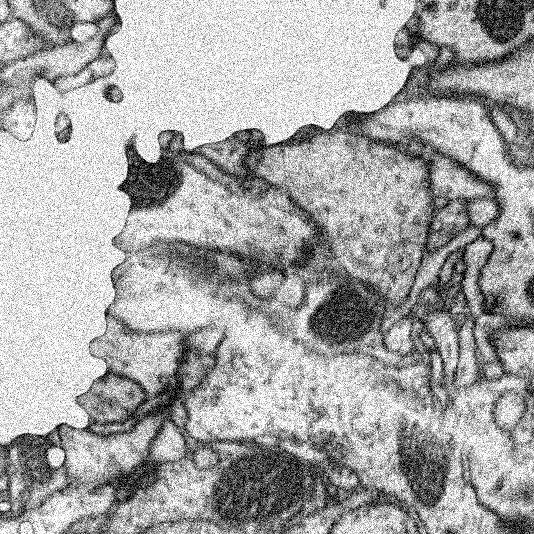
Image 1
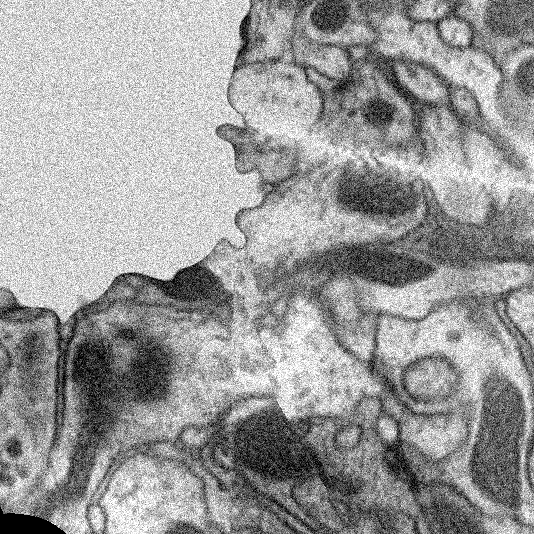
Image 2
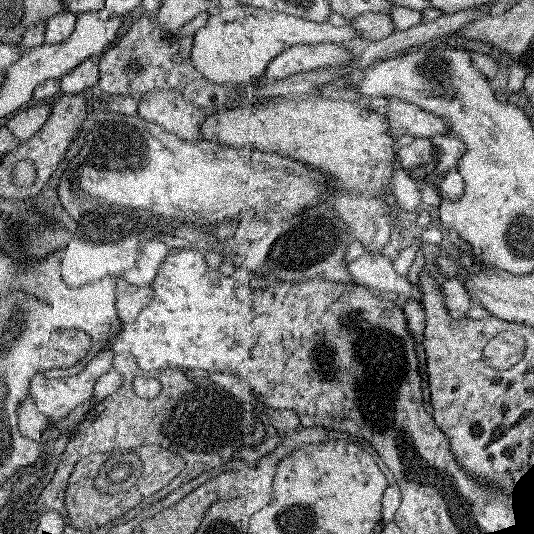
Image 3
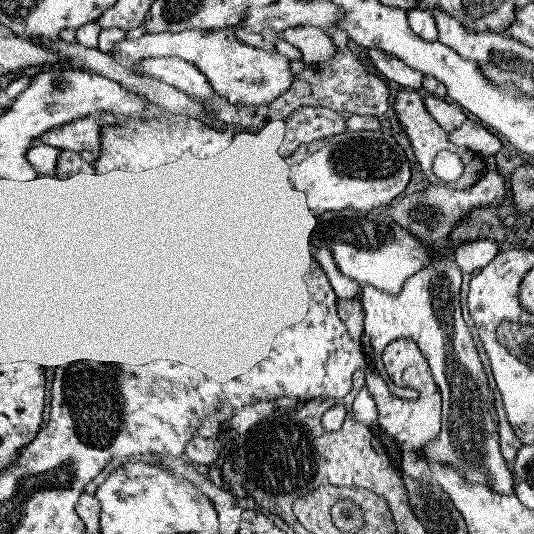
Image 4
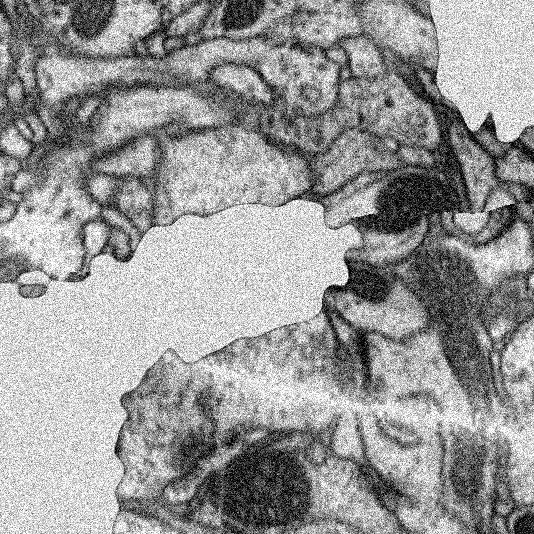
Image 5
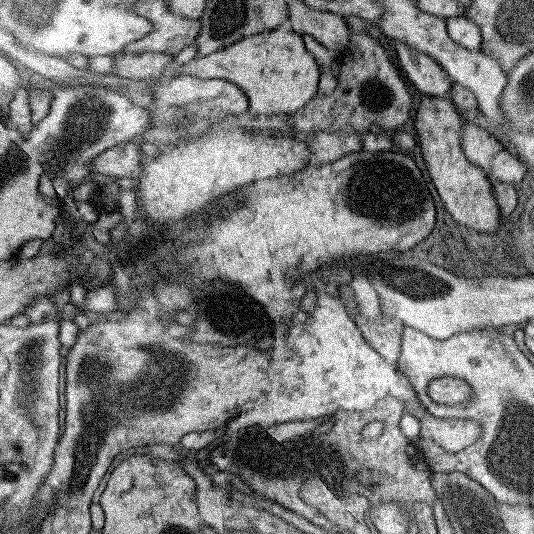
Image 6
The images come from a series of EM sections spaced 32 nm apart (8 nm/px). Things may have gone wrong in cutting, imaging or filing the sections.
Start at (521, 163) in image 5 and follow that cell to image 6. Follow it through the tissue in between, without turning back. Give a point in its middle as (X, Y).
(504, 167)

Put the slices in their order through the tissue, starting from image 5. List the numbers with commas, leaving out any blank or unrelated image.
5, 1, 4, 3, 2, 6

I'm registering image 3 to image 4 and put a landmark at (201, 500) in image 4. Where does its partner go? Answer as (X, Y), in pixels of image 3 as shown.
(291, 466)

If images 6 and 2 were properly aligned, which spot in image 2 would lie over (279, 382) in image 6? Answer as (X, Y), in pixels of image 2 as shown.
(241, 354)

